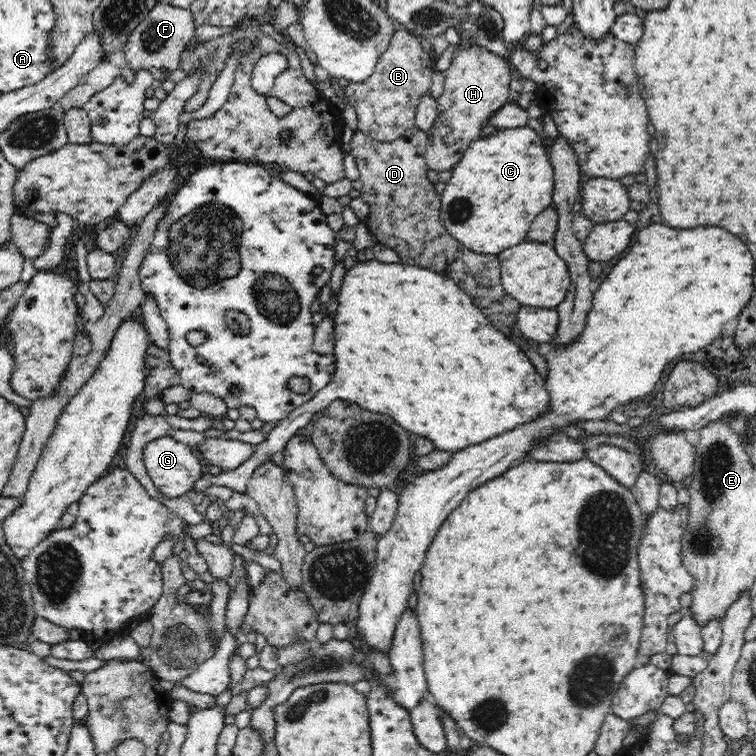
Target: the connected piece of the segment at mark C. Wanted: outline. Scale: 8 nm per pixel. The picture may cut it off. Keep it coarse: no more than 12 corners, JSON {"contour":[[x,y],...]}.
{"contour":[[533,124],[473,141],[440,219],[468,250],[527,241],[553,204]]}

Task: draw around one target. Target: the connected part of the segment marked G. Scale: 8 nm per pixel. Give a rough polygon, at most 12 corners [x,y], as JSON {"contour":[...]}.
{"contour":[[170,436],[142,448],[156,490],[178,498],[204,472],[200,455]]}

